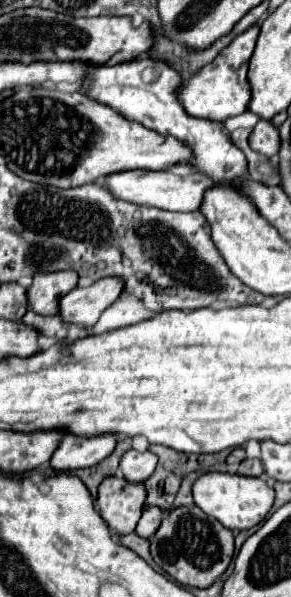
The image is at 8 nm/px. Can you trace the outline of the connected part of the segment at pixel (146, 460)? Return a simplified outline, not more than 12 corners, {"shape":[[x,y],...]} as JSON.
{"shape":[[128,450],[120,460],[126,480],[144,482],[156,468],[150,450]]}

